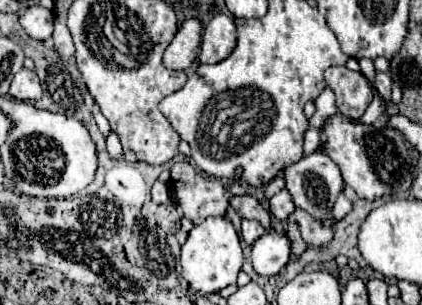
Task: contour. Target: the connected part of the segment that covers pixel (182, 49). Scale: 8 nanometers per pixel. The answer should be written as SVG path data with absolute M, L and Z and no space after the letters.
M195 18L185 20L179 26L173 42L165 50L165 56L163 56L165 68L187 72L191 68L191 64L195 62L195 58L199 56L199 46L201 46L201 24L199 24L199 20L195 20Z

